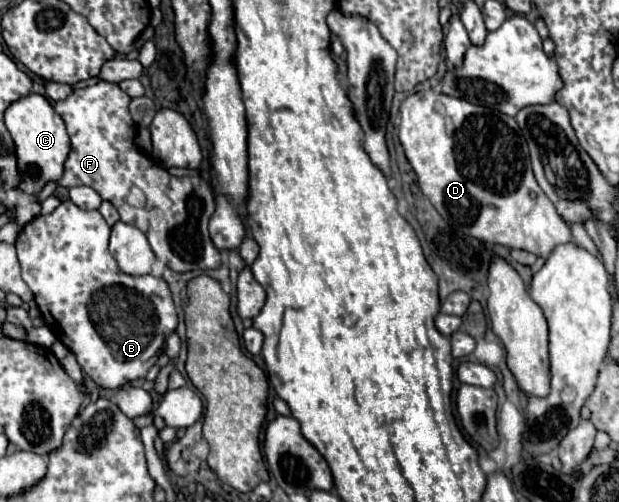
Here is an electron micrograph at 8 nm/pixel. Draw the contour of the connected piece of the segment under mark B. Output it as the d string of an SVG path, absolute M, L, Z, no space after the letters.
M62 202L52 214L38 216L26 224L16 240L22 278L34 292L34 300L52 328L54 336L76 356L80 368L100 386L118 390L122 384L144 378L156 364L156 358L168 338L176 330L178 316L168 284L152 274L124 274L114 256L108 252L110 226L98 210L82 210L74 202Z

